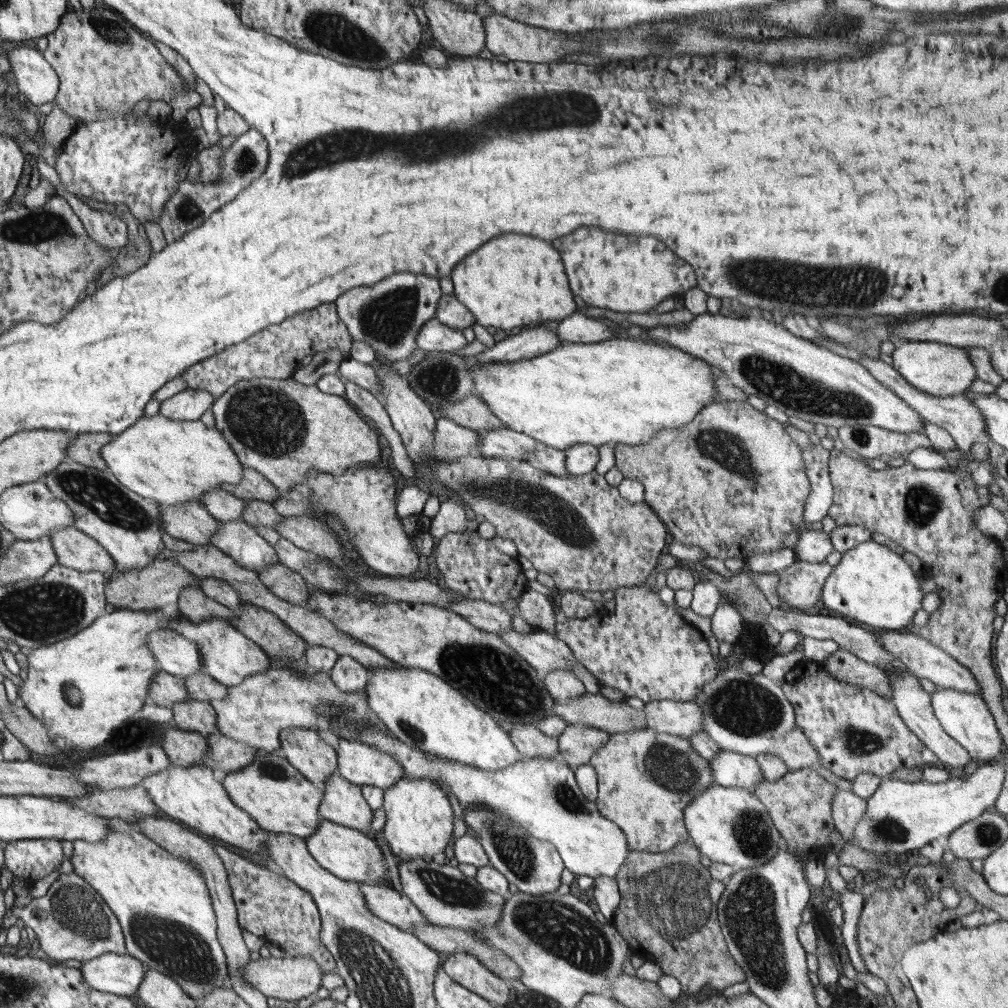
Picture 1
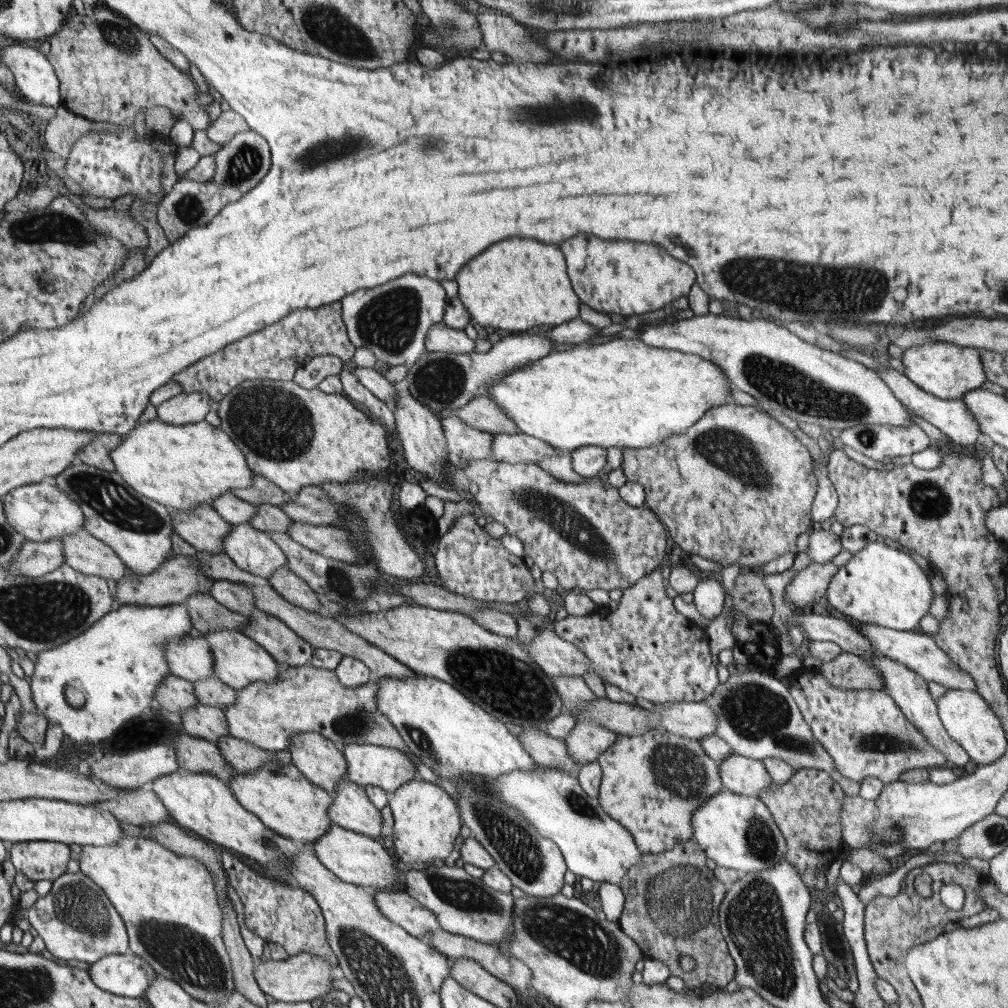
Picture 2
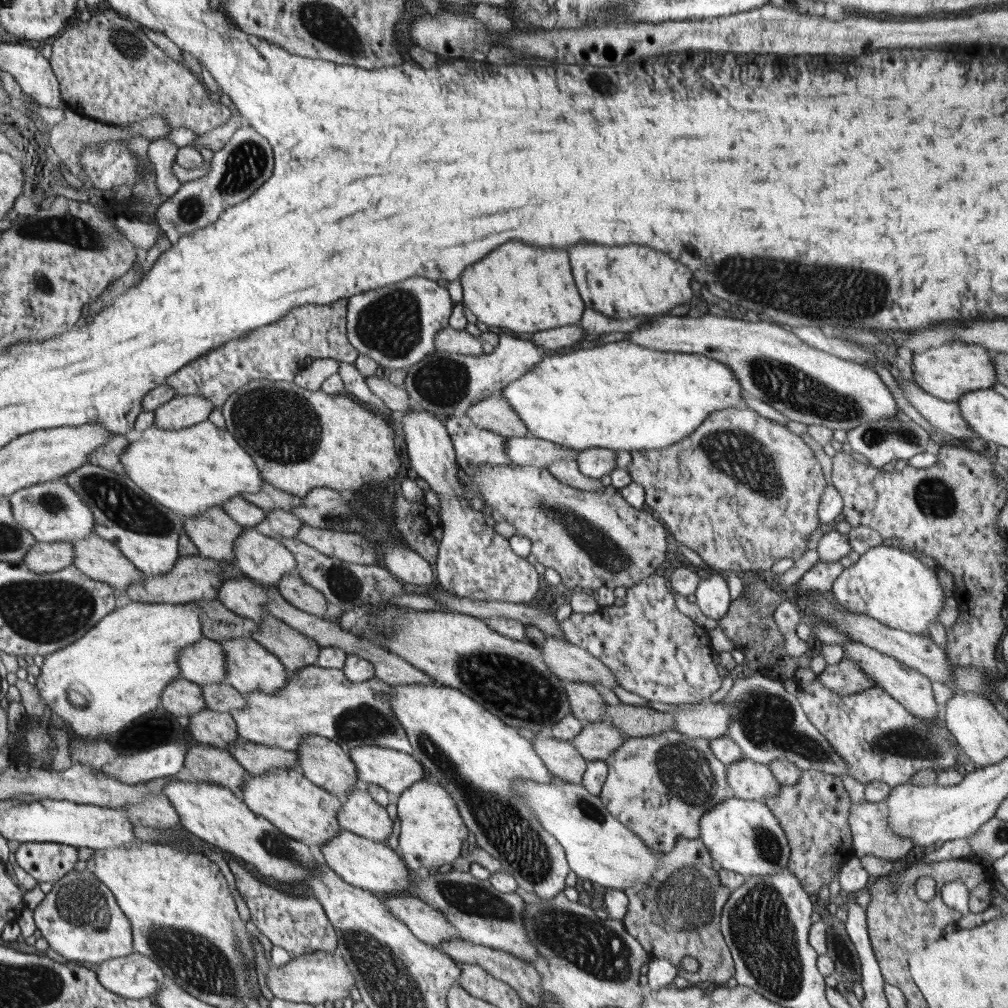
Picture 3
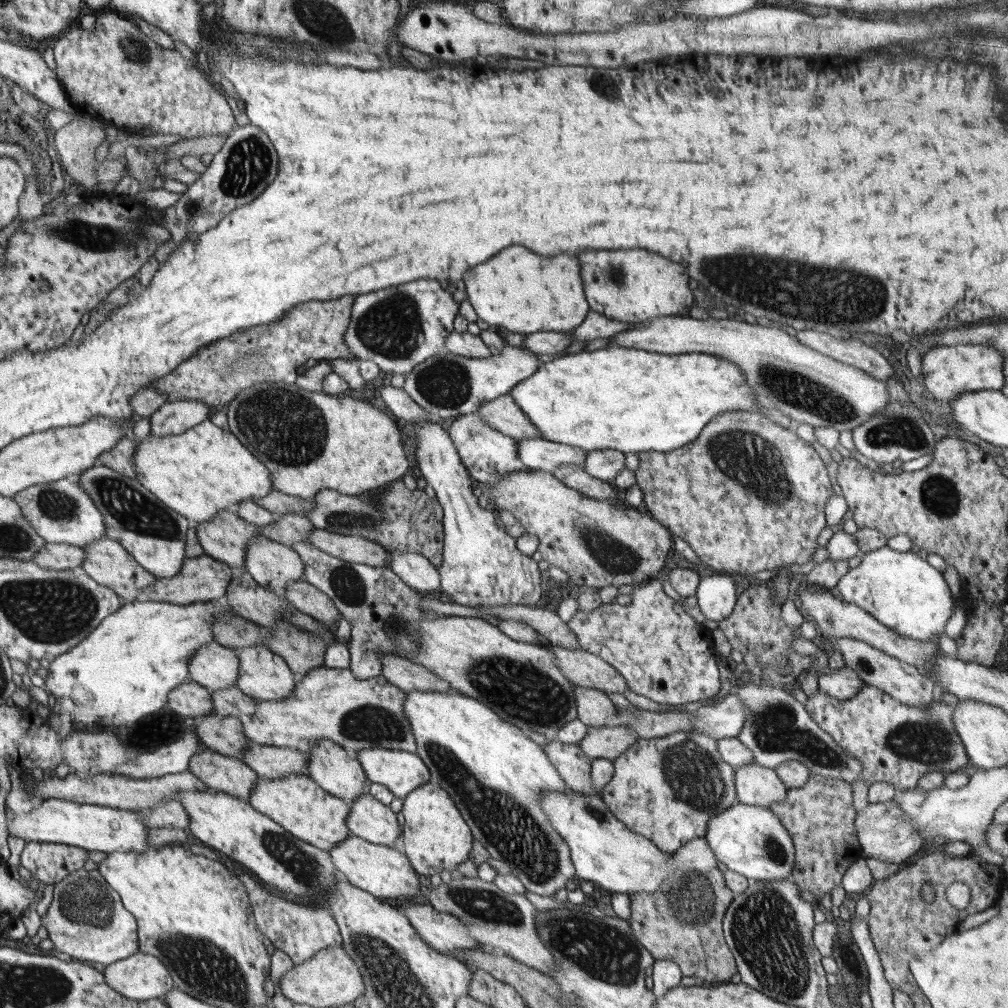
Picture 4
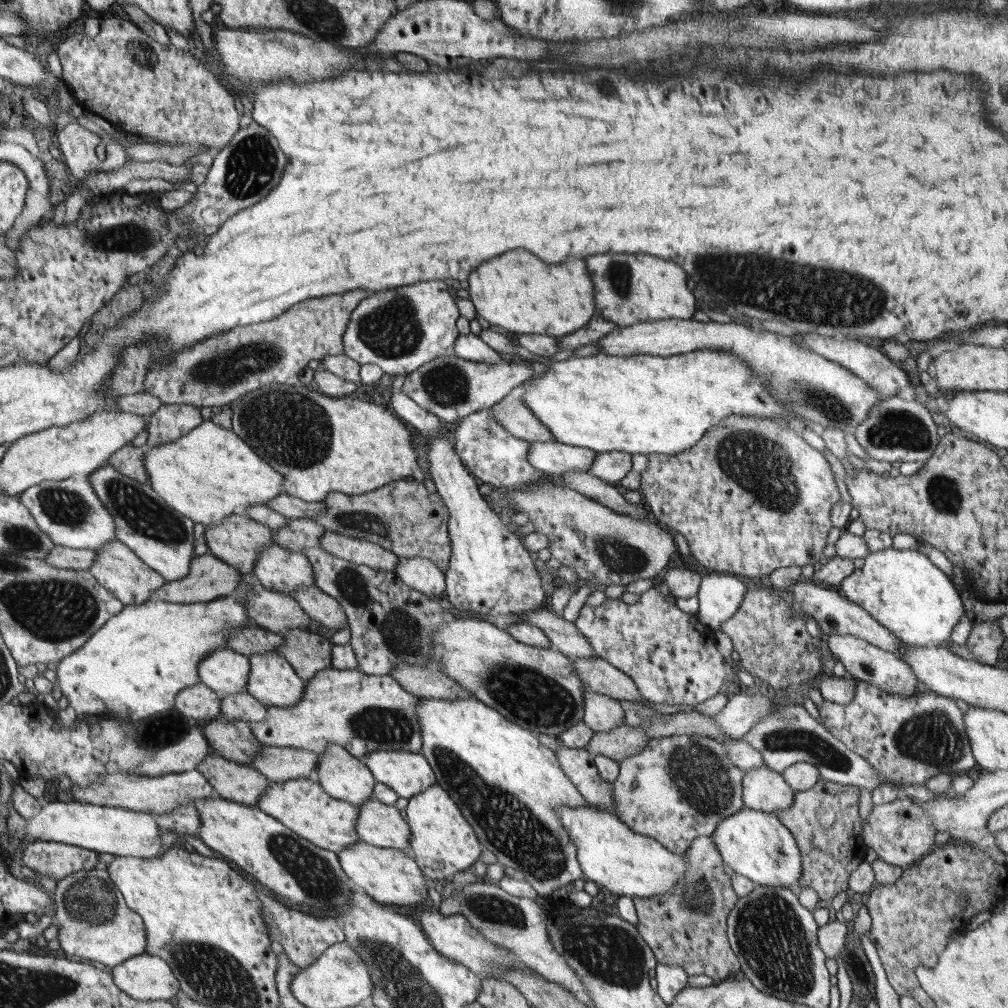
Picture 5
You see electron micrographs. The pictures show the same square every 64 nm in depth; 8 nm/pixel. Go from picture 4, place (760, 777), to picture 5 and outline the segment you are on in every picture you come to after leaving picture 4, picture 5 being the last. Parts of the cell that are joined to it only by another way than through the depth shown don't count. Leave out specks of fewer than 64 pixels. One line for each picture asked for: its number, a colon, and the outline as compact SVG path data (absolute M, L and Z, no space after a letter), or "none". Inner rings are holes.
5: M769 768L747 770L743 776L743 804L751 810L775 814L777 810L791 808L795 790L783 780L783 774Z

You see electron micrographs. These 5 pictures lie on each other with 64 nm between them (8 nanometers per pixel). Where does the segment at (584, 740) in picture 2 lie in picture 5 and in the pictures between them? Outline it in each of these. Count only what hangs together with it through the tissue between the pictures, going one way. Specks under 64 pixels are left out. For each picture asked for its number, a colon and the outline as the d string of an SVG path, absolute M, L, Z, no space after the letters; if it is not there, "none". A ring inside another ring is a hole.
3: M587 724L575 736L571 746L581 754L583 760L595 762L605 760L625 744L625 734L611 724Z
4: M615 722L609 726L587 726L587 736L577 744L581 752L593 760L617 760L641 738L639 732L631 728L617 726Z
5: M627 724L617 726L609 732L593 732L585 750L595 756L607 756L615 762L641 754L651 738L645 736L643 728L631 728Z

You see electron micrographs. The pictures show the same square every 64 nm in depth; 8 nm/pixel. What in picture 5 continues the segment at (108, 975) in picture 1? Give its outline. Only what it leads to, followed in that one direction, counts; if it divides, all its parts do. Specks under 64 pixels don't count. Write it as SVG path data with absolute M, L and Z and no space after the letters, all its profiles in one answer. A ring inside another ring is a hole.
M151 954L135 956L123 962L121 966L111 968L111 980L115 986L127 992L127 996L139 1002L171 1002L177 996L177 992L181 992L173 968Z

